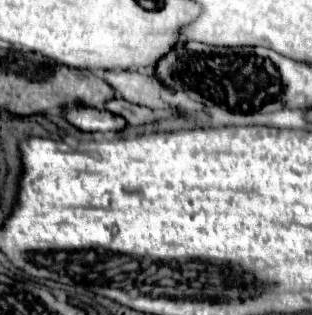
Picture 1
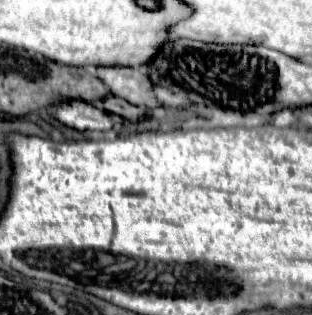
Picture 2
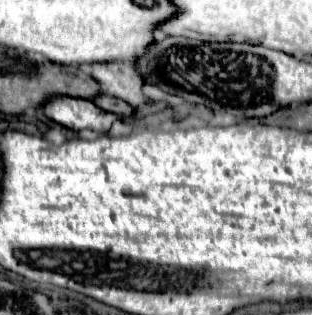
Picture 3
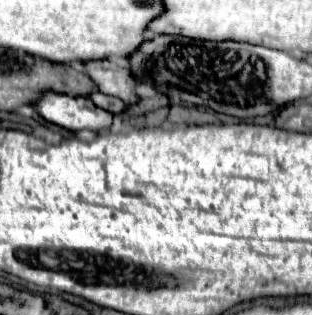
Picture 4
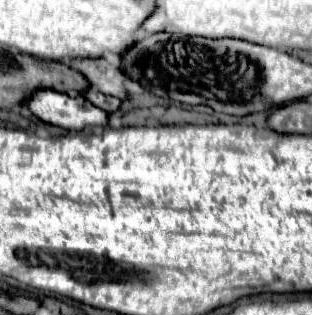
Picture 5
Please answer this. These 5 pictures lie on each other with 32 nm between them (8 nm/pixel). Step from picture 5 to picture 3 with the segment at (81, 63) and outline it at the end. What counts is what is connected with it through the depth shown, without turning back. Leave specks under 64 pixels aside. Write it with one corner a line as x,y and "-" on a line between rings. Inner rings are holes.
110,62
110,64
92,64
92,76
102,84
104,94
112,94
116,98
126,100
132,106
148,104
150,100
144,96
142,86
144,78
136,68
128,62

